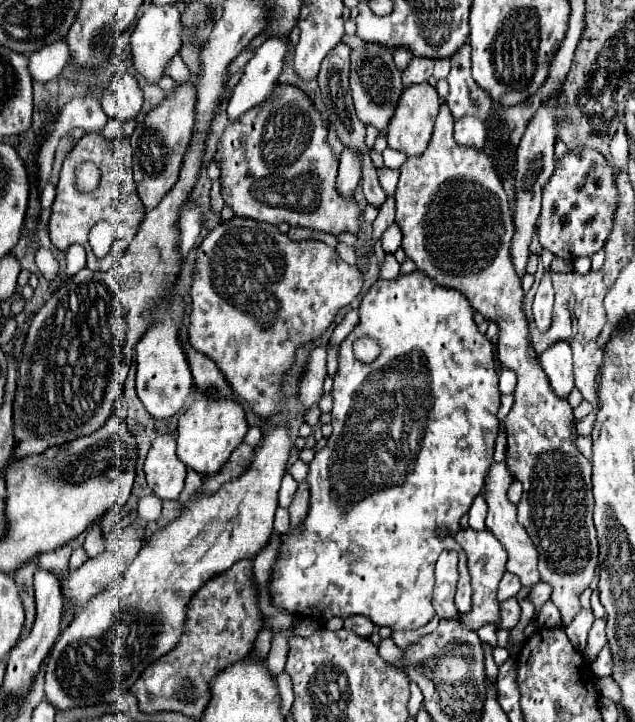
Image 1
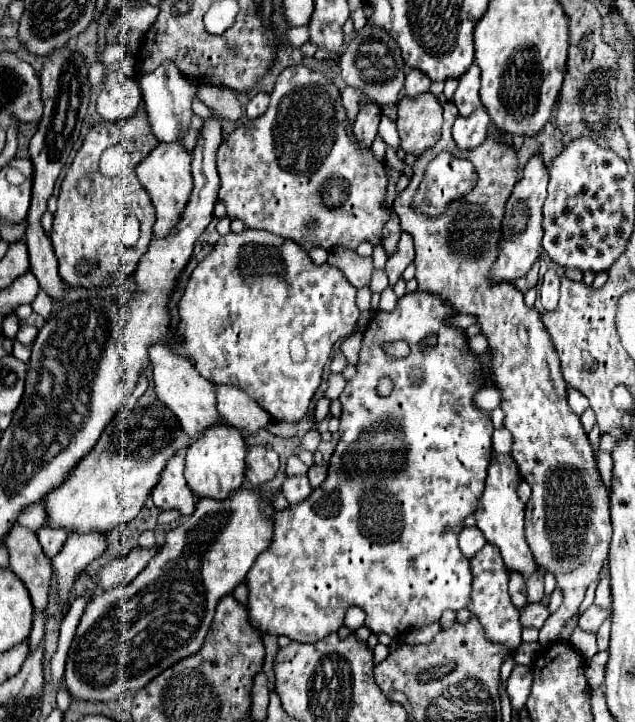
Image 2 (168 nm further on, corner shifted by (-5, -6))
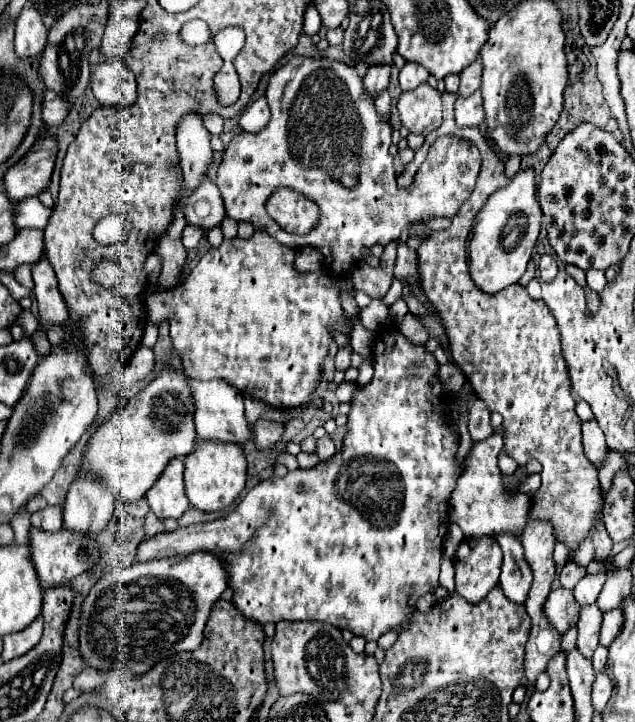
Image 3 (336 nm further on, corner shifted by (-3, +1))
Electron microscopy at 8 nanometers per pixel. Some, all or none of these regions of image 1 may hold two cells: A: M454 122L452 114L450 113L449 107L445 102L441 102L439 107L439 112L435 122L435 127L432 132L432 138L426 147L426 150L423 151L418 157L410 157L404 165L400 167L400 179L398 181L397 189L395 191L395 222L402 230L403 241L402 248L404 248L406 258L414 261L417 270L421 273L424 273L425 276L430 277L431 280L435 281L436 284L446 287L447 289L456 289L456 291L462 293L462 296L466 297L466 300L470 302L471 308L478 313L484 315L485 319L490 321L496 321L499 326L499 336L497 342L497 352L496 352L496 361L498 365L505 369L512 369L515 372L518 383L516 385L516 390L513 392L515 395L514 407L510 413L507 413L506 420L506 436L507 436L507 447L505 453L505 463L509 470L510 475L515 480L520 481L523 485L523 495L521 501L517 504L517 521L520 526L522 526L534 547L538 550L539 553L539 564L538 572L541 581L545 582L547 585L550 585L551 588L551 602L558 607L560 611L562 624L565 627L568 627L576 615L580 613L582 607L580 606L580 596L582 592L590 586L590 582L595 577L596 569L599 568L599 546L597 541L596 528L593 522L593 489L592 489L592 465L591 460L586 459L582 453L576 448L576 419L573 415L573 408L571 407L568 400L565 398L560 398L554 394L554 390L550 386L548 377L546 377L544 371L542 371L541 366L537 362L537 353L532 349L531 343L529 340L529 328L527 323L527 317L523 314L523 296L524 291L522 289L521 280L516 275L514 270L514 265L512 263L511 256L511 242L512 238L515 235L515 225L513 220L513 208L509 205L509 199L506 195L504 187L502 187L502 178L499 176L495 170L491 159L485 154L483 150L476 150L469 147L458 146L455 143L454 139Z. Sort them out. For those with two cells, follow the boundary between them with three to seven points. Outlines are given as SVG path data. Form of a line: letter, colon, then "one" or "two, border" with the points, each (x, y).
A: one

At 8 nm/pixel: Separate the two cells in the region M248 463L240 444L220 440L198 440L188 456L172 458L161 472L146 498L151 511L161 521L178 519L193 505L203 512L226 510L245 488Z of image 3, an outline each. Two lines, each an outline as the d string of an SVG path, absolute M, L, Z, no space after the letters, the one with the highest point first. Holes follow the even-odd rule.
M198 440L195 449L184 457L184 487L190 505L203 512L226 510L245 488L248 463L240 444L220 440Z
M184 457L172 458L145 495L151 511L161 521L178 519L190 508L184 487Z

